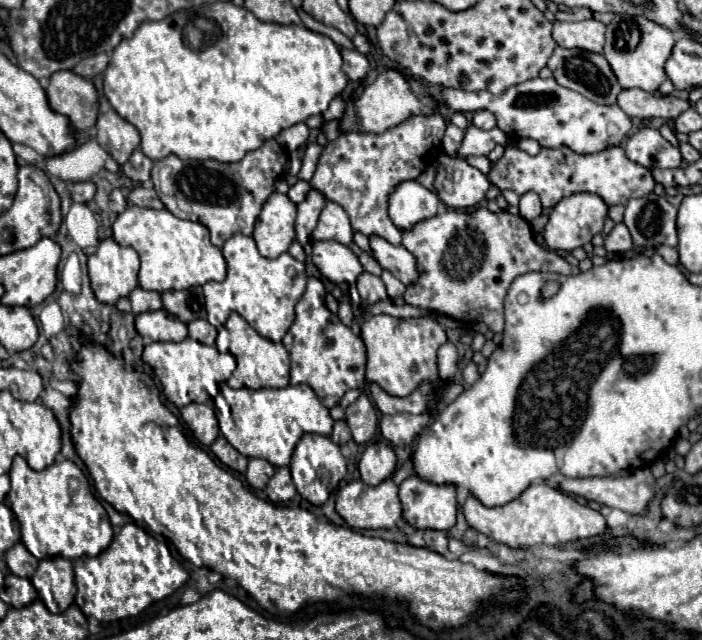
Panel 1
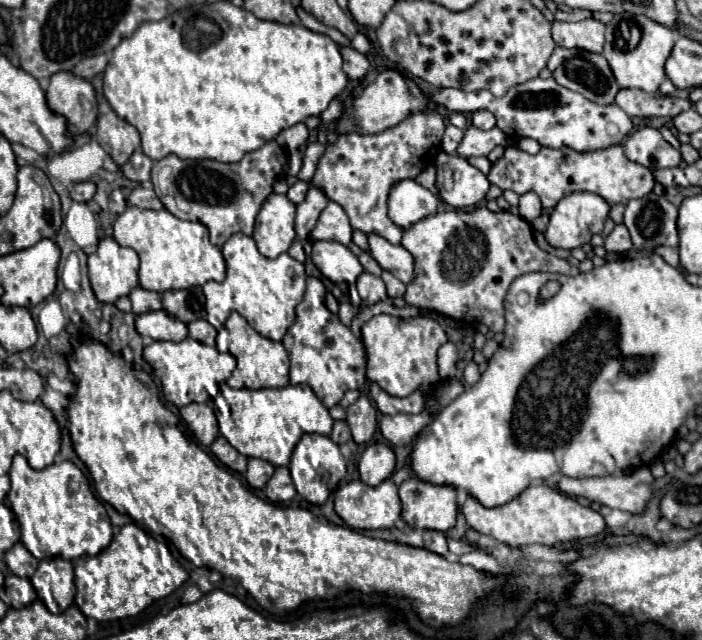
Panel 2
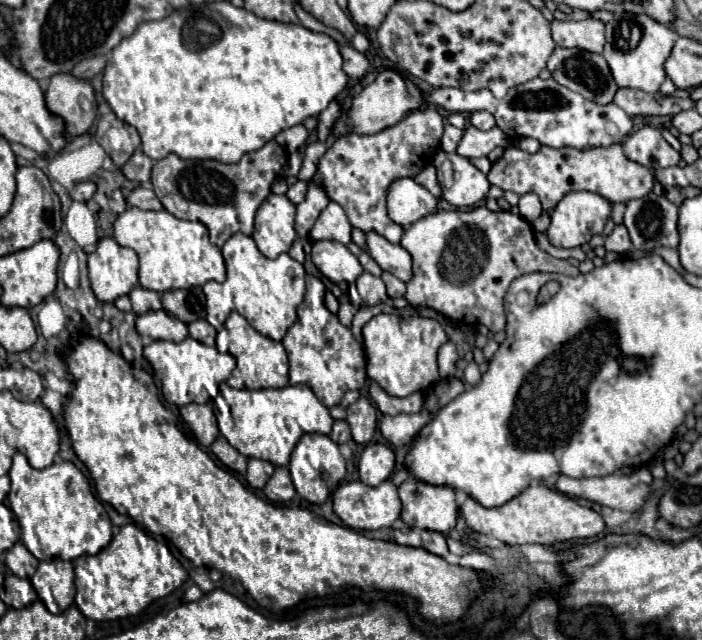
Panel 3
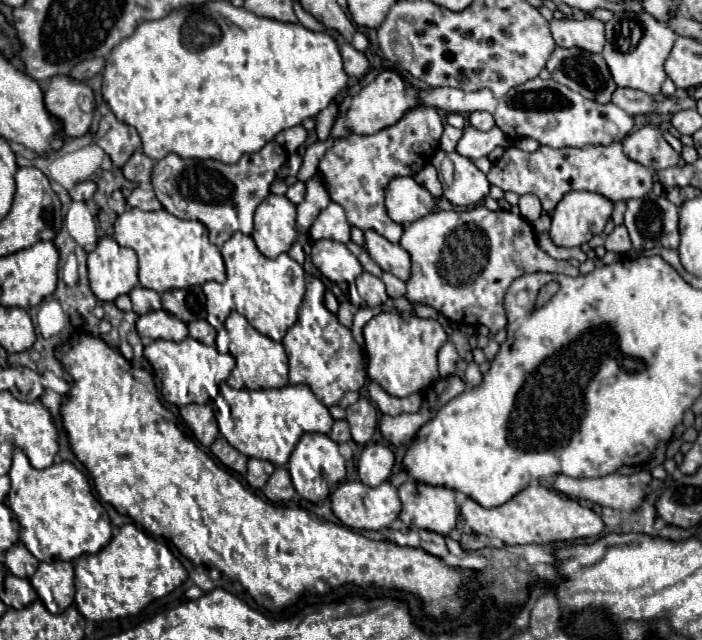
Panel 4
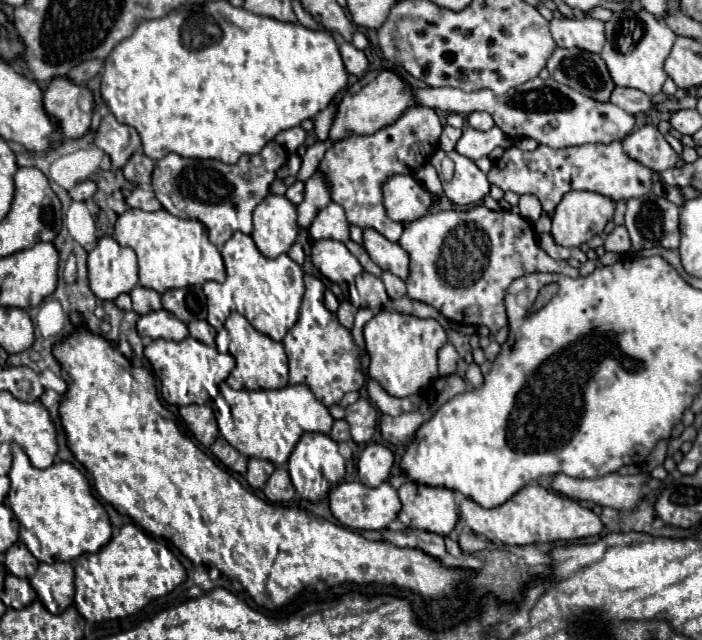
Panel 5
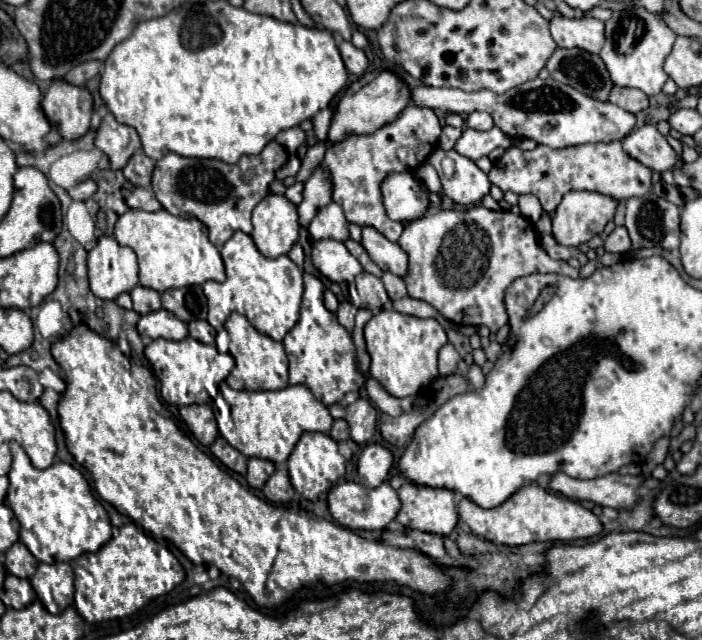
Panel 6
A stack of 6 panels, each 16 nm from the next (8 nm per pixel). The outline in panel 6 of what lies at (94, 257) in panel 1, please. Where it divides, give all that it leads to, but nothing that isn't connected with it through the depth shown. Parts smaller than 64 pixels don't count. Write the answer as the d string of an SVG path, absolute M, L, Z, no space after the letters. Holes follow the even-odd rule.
M112 236L98 238L96 246L88 252L88 278L90 290L100 300L114 300L122 292L130 292L138 284L138 262L132 248L120 246Z

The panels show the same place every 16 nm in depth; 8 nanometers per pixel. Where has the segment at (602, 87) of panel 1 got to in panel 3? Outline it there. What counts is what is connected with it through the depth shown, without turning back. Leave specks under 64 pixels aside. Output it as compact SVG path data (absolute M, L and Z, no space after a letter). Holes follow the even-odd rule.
M554 48L550 60L548 60L548 70L552 72L552 78L574 90L580 92L584 98L596 102L596 104L610 104L614 100L614 94L618 92L618 84L612 80L612 72L604 60L602 54L592 54L580 48Z

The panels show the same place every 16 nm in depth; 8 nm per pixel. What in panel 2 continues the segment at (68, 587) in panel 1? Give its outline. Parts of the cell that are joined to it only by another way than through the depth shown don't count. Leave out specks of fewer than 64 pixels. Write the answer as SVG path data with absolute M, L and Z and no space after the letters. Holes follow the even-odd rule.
M42 560L31 578L31 583L39 599L53 614L61 613L74 604L76 586L70 560Z

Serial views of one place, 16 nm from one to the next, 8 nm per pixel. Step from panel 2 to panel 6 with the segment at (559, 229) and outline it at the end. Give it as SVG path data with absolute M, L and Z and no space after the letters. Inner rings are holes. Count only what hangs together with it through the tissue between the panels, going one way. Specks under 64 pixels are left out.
M568 192L558 204L552 218L552 236L562 246L580 246L588 242L592 236L602 234L604 226L614 218L616 200L598 192Z

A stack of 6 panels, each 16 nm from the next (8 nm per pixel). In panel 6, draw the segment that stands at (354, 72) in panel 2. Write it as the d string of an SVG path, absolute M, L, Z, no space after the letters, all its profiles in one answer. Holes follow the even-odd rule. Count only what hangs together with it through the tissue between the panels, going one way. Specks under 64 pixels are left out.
M340 42L340 54L342 54L344 66L350 74L362 76L366 72L366 68L368 68L366 54L362 50L358 50L352 42Z

